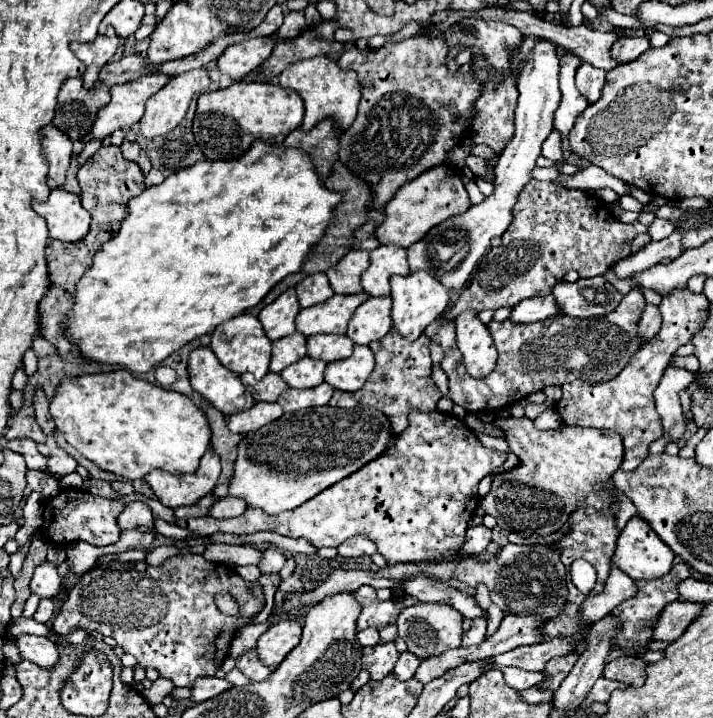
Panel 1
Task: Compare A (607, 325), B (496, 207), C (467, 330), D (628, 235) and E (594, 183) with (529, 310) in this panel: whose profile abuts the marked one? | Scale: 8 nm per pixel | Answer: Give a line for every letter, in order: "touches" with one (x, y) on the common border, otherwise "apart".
A: touches (532, 322)
B: apart
C: apart
D: touches (529, 298)
E: apart

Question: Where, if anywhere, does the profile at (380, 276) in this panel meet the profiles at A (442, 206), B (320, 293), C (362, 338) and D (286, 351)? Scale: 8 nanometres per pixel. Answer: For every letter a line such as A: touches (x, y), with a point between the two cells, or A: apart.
A: touches (394, 244)
B: apart
C: touches (379, 296)
D: apart

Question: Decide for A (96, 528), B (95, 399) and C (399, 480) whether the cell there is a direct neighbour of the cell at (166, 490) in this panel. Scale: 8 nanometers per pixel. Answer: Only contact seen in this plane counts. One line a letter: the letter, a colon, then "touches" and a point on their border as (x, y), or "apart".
A: apart
B: touches (178, 473)
C: touches (164, 505)

